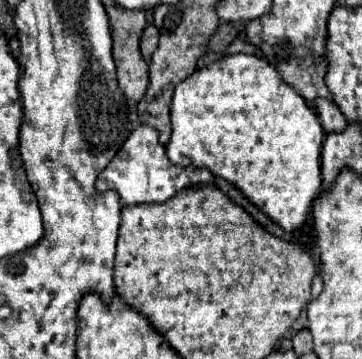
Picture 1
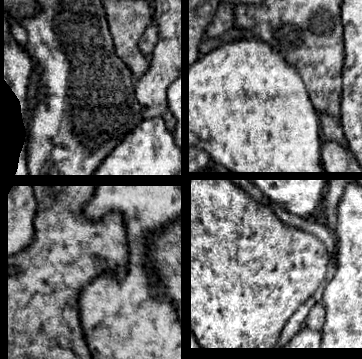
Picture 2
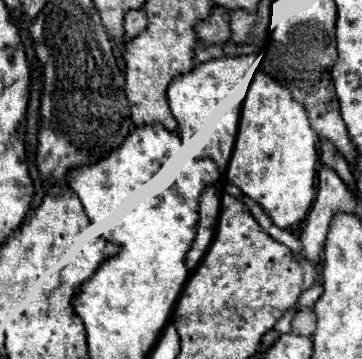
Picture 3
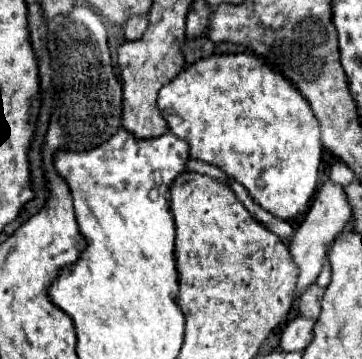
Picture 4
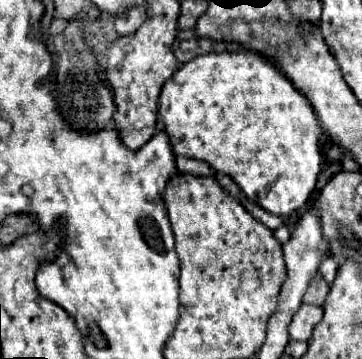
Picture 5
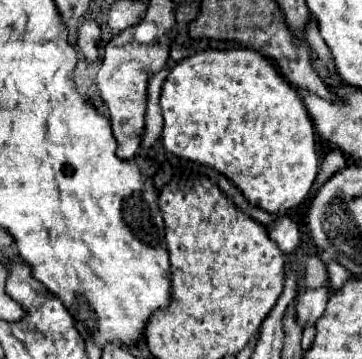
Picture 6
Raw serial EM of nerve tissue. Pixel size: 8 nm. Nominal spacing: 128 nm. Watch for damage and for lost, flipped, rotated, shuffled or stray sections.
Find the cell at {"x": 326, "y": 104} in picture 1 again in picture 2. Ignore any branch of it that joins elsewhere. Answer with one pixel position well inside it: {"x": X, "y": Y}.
{"x": 331, "y": 131}

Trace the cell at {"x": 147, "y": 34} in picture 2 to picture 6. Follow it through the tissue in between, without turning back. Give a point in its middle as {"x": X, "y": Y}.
{"x": 125, "y": 13}

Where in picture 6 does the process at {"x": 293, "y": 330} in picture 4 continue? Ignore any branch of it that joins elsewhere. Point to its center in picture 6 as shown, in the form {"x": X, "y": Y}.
{"x": 313, "y": 301}

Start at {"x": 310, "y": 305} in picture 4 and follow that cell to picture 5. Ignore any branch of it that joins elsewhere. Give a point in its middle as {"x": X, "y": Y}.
{"x": 316, "y": 294}

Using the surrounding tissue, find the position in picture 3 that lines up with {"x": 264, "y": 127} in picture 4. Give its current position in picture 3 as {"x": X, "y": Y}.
{"x": 257, "y": 127}

